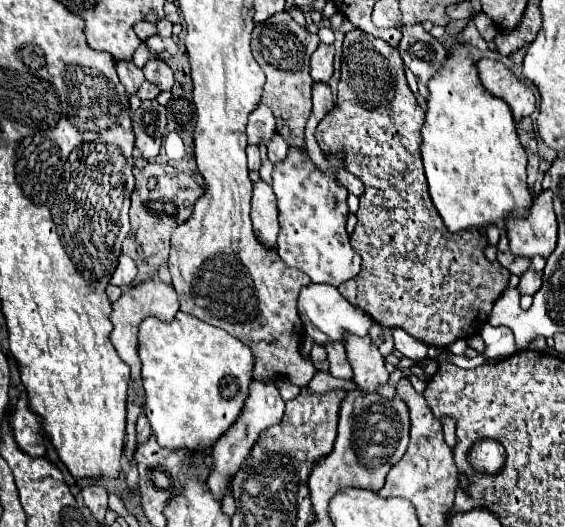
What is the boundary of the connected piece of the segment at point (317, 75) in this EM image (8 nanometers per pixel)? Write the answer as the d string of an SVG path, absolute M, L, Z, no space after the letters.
M321 43L311 55L311 77L315 83L329 83L333 75L333 55L335 47Z

